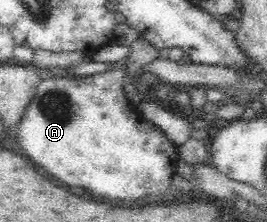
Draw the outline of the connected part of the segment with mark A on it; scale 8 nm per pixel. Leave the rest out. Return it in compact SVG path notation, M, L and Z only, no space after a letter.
M123 66L76 80L51 75L43 78L19 121L19 145L25 155L31 157L33 163L41 165L49 175L67 185L85 187L93 193L93 197L133 203L147 201L149 197L173 201L177 195L173 193L171 177L175 176L179 161L178 147L161 128L143 118L137 107L125 98L122 84L127 72L128 69Z

